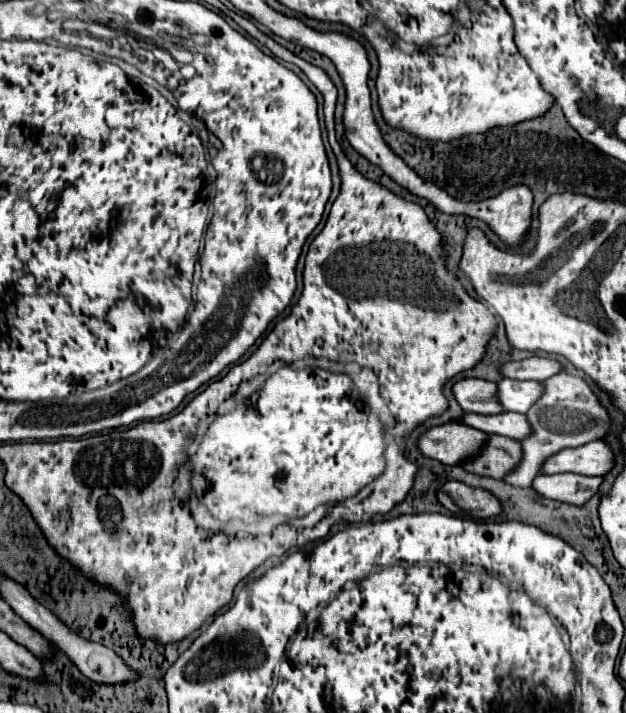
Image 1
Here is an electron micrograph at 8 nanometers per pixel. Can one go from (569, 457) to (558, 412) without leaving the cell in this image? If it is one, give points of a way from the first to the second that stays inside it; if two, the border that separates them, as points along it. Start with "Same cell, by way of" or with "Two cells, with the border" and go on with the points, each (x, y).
Two cells, with the border (541, 475), (541, 467), (544, 460), (553, 456), (556, 452), (564, 448), (575, 448), (582, 446), (582, 444), (602, 439)

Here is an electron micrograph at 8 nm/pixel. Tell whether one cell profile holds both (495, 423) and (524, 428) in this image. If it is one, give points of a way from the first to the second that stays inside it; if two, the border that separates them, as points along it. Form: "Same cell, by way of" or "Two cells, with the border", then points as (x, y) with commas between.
Same cell, by way of (501, 428)

